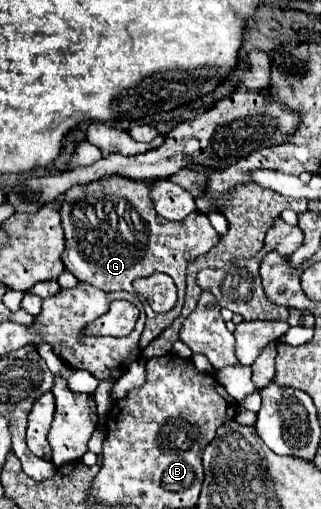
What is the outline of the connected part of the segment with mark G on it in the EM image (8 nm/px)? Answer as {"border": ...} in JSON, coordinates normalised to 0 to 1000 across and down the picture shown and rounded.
{"border":[[[377,348],[308,352],[302,360],[221,367],[196,383],[190,403],[190,434],[209,473],[196,517],[252,556],[277,556],[315,572],[414,576],[414,552],[433,544],[464,544],[470,536],[520,536],[539,544],[558,572],[551,603],[489,619],[489,631],[470,635],[464,597],[455,597],[458,627],[433,670],[445,686],[564,619],[589,513],[657,493],[682,477],[682,458],[664,450],[639,418],[601,415],[570,434],[502,430],[464,391],[464,360],[470,356],[414,360],[408,352]]]}

